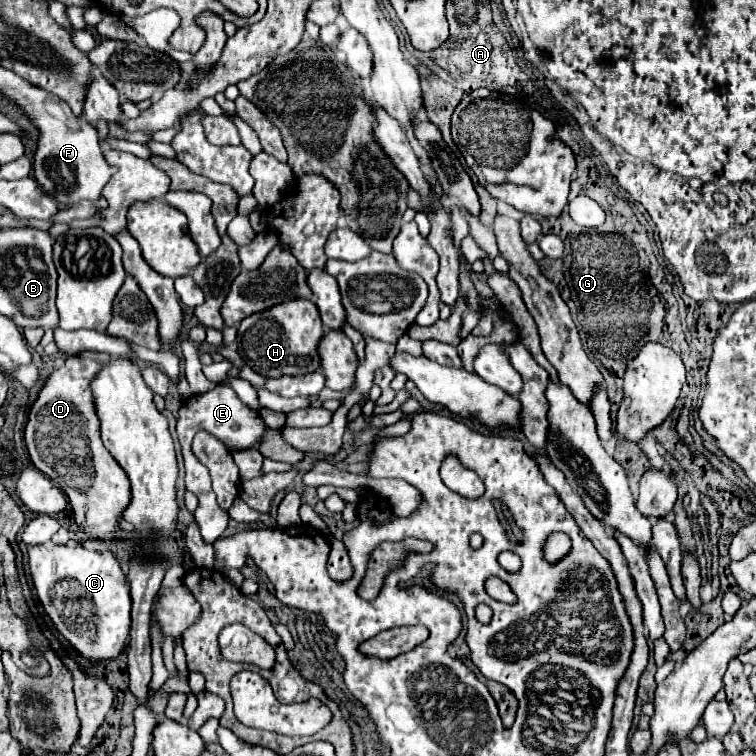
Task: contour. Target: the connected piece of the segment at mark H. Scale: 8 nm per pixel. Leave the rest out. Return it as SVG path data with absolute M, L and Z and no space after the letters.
M289 300L285 304L277 304L277 308L269 308L269 312L257 312L241 320L237 330L239 356L265 378L319 372L321 360L317 348L323 334L317 306L311 300Z

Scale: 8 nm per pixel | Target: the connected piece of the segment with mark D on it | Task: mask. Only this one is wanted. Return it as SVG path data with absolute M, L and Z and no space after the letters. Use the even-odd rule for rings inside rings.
M97 352L69 356L59 370L53 370L45 378L29 408L25 426L25 444L31 462L67 494L77 526L85 534L99 538L111 538L115 534L121 508L129 504L129 480L101 444L99 418L91 392L91 380L107 362L109 354ZM61 444L77 444L77 448L65 448Z

